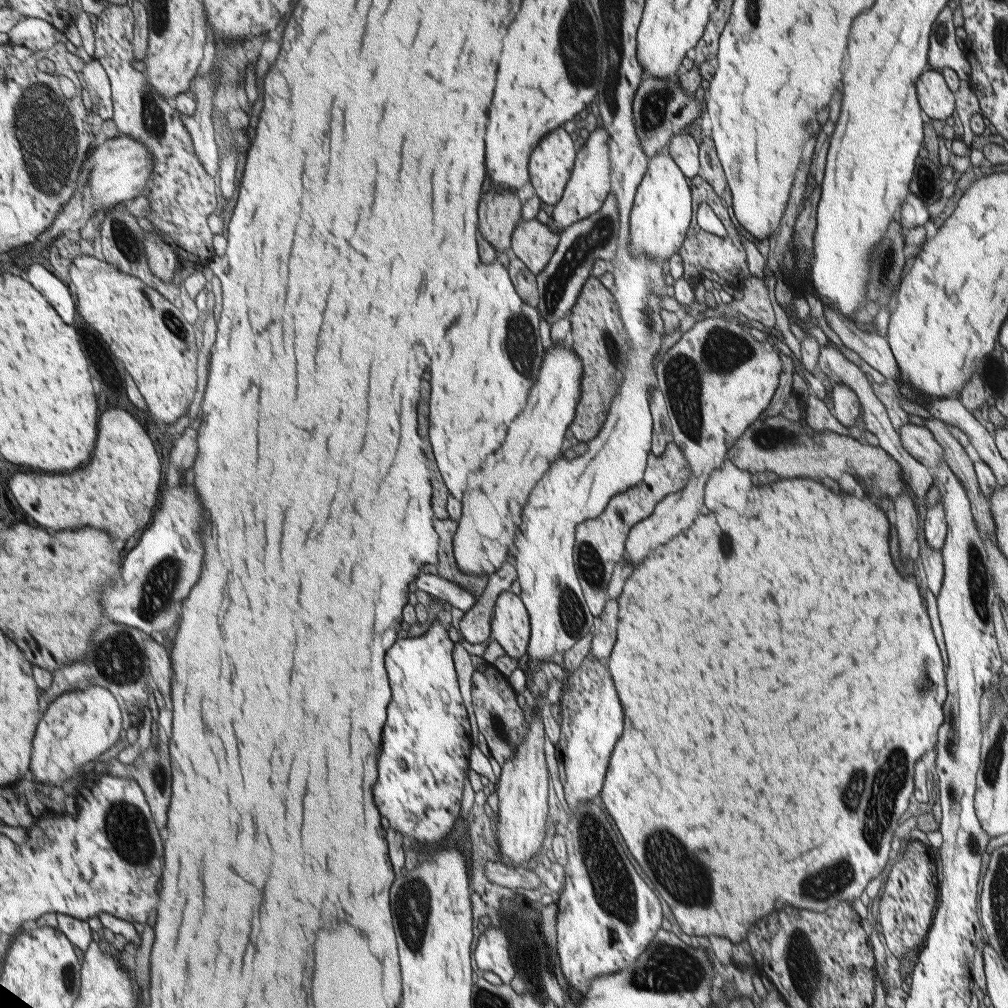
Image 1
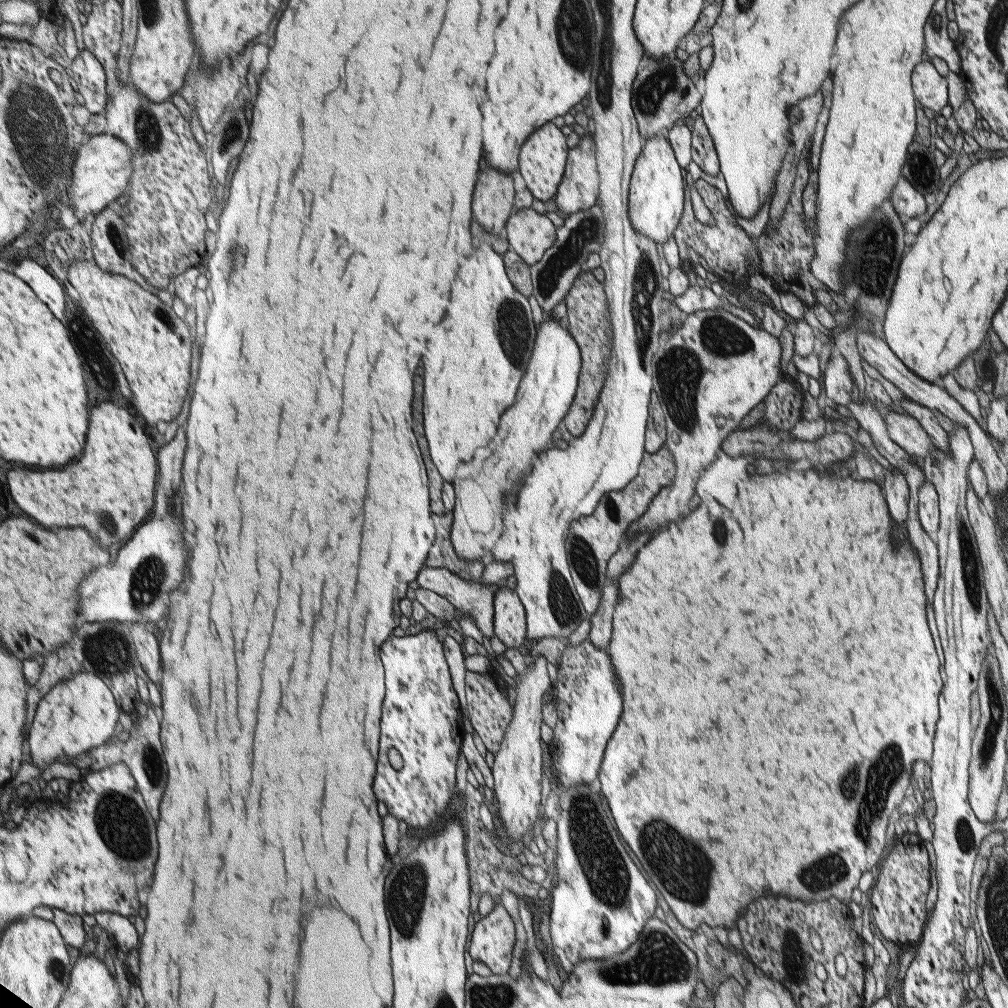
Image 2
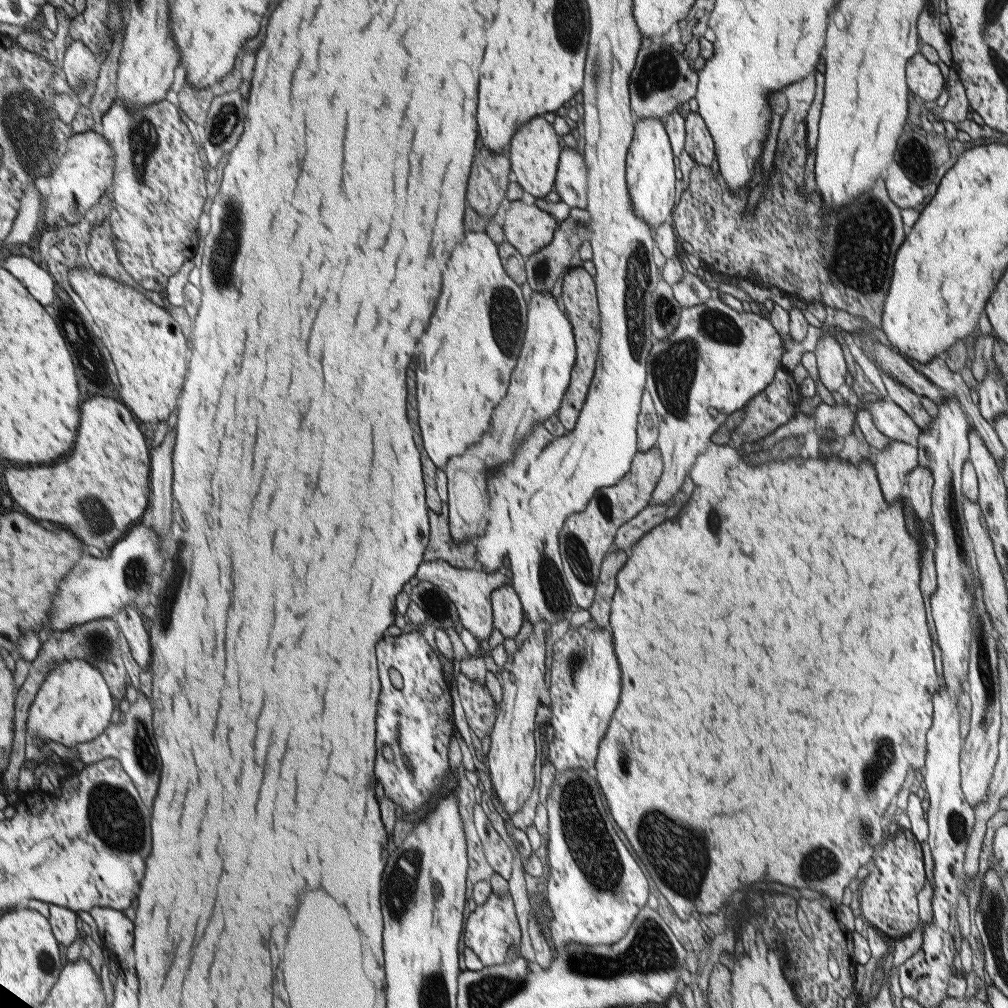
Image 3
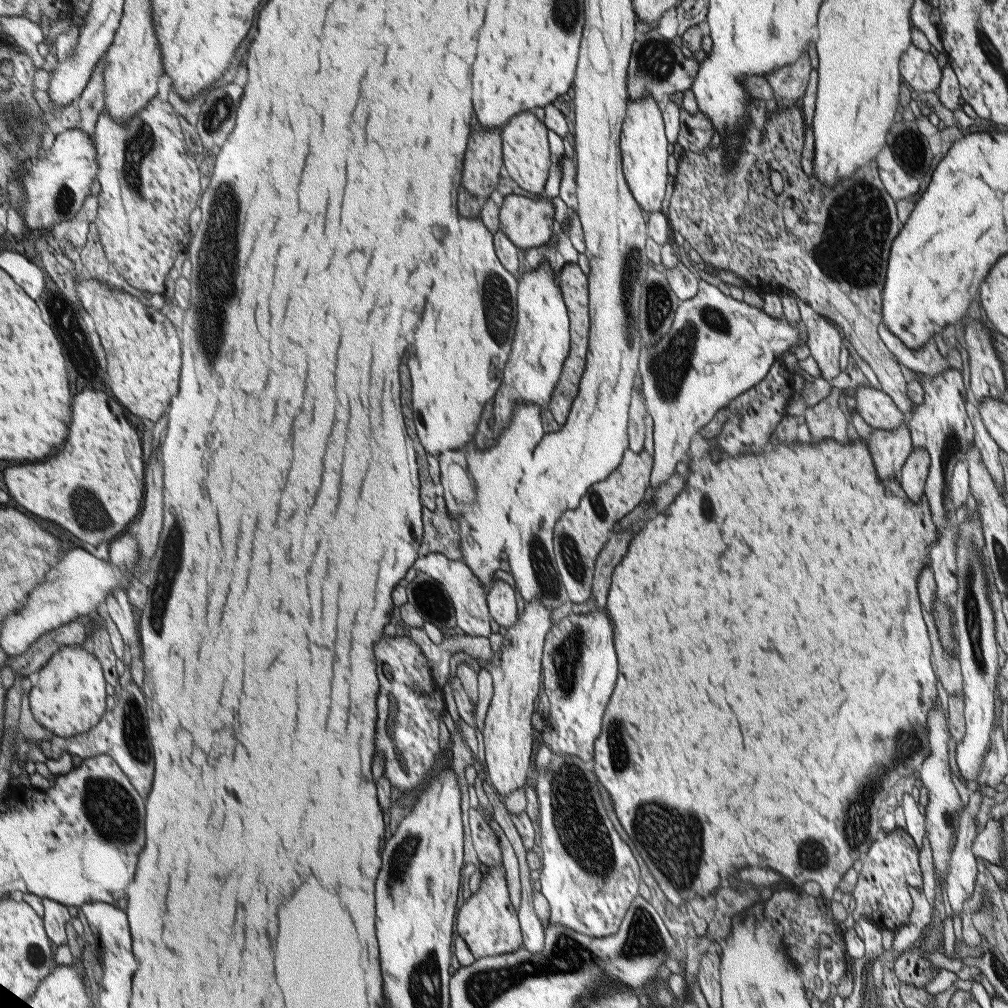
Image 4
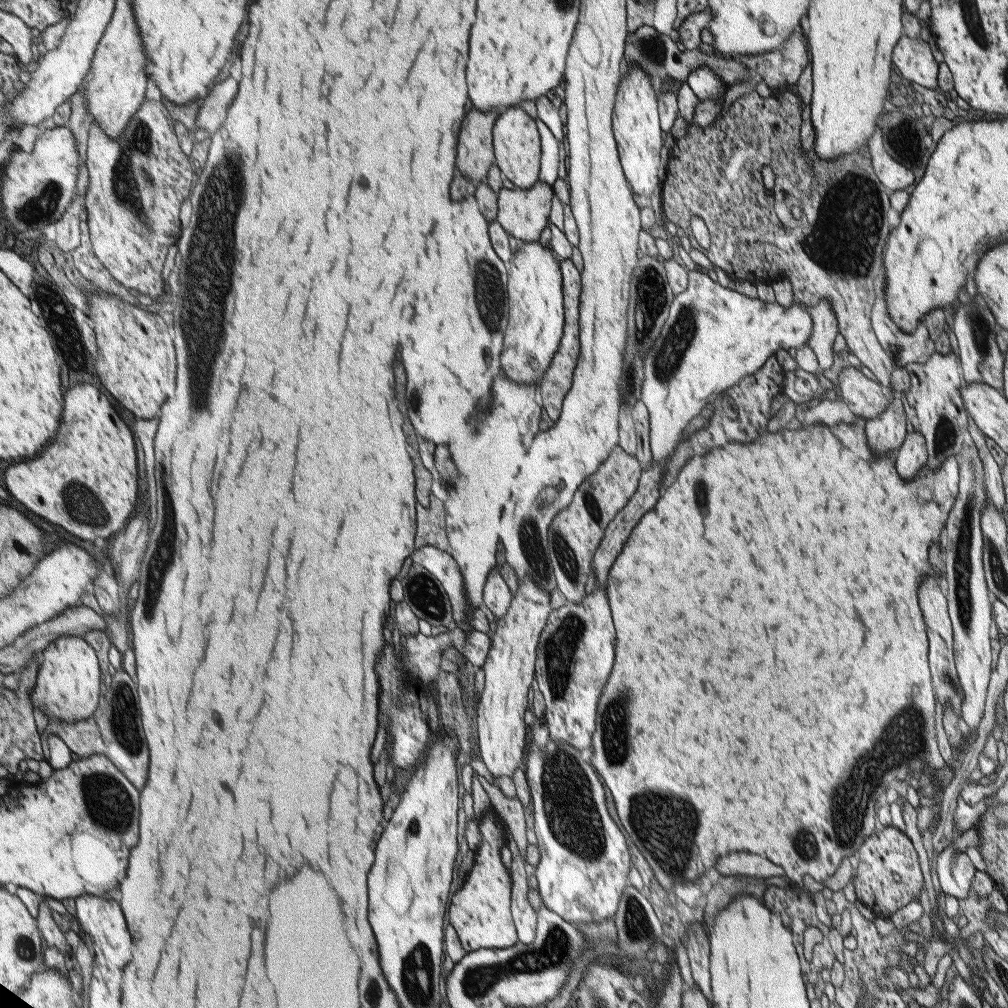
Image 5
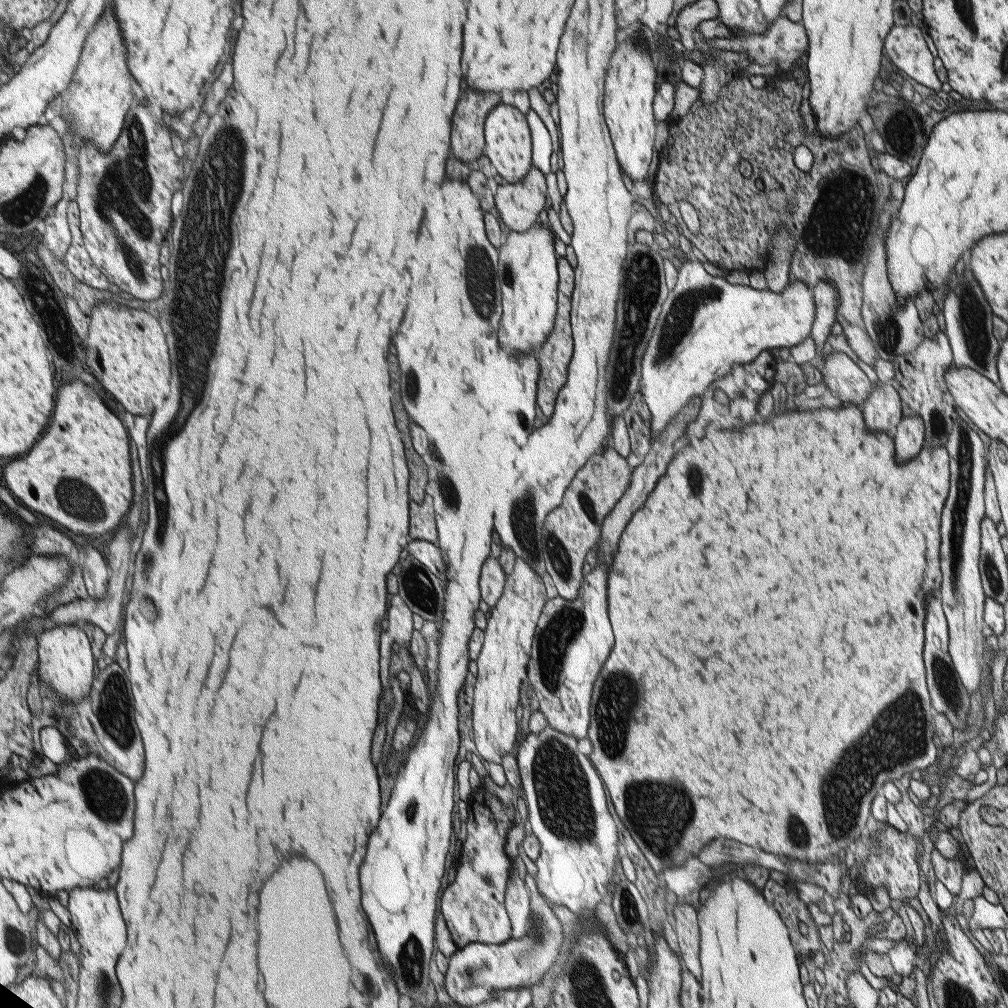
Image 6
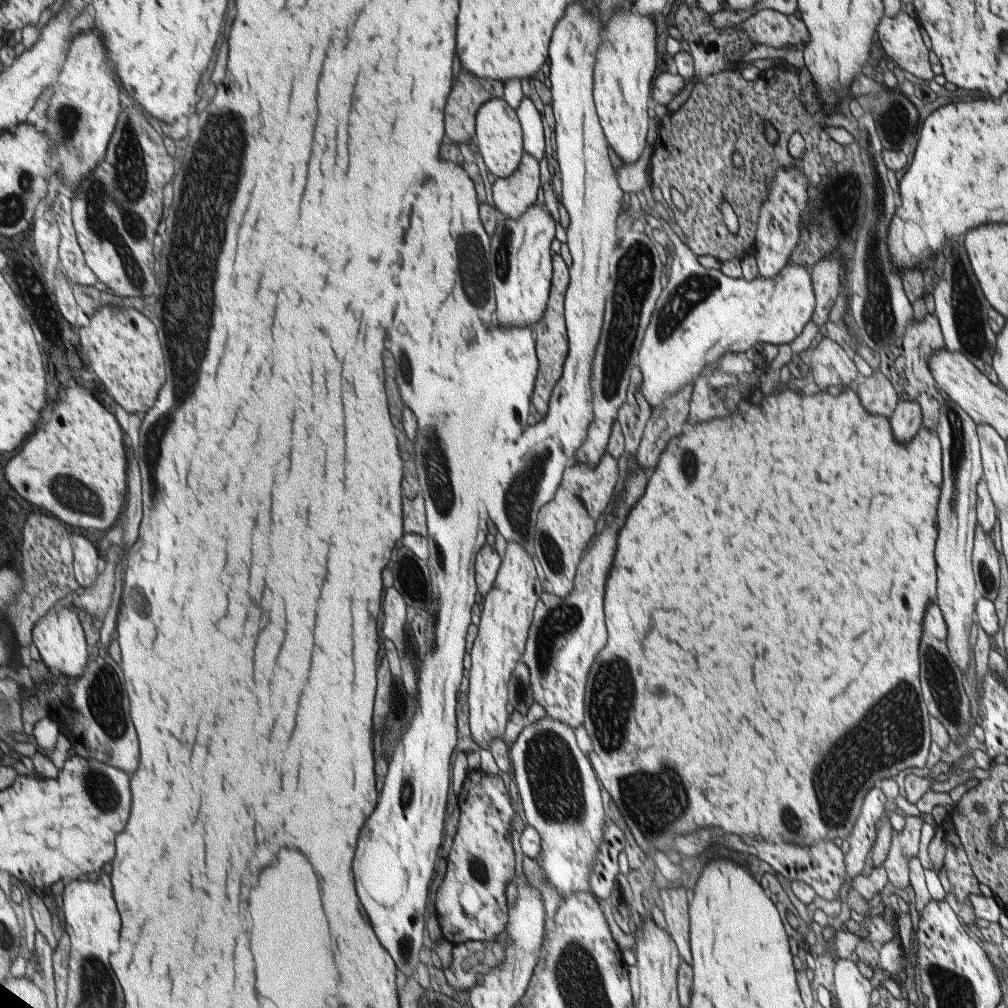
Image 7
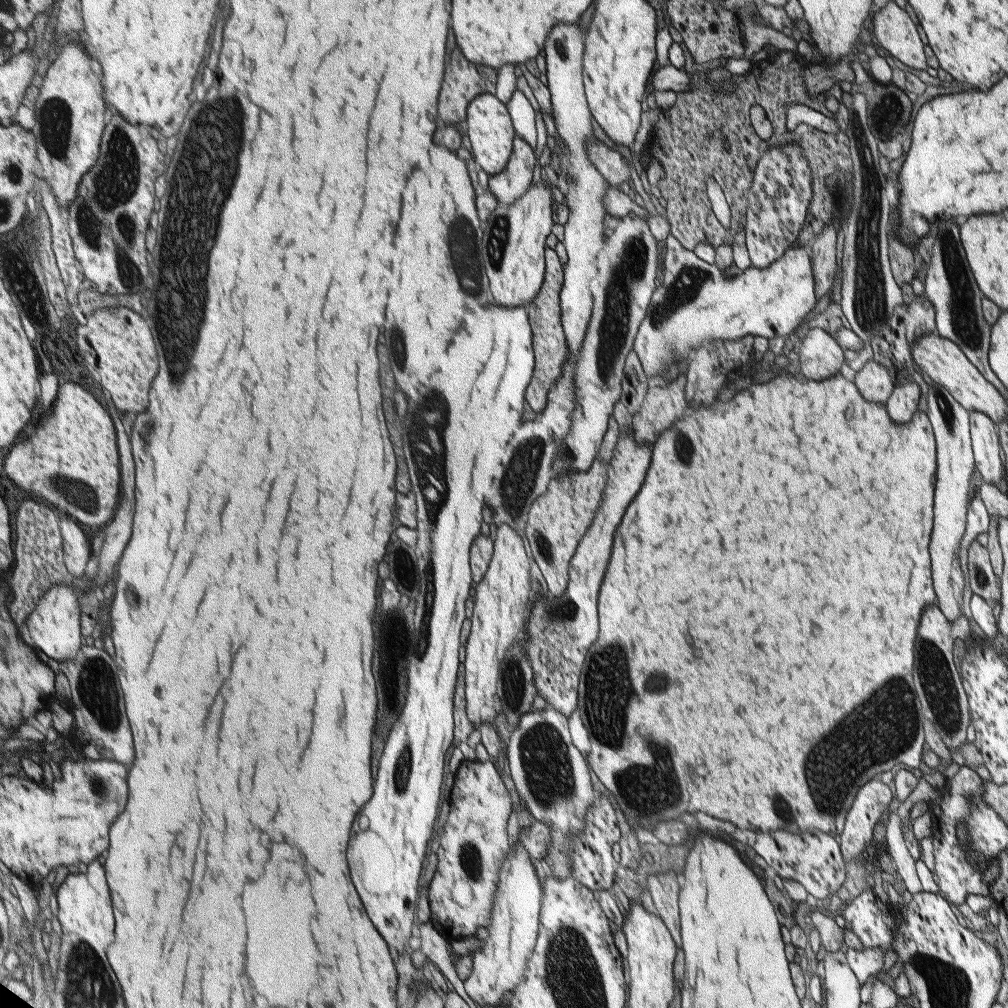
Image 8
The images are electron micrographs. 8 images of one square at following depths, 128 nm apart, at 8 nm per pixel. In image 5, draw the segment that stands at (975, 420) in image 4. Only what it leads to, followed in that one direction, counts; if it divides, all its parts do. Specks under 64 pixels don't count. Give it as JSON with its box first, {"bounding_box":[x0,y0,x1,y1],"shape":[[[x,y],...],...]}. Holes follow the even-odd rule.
{"bounding_box":[969,419,1005,512],"shape":[[[969,419],[969,434],[978,448],[984,469],[984,485],[986,486],[987,500],[1002,512],[1005,507],[1004,484],[1002,484],[1002,475],[1000,466],[994,461],[988,446],[986,446],[986,436],[980,431],[980,428]]]}

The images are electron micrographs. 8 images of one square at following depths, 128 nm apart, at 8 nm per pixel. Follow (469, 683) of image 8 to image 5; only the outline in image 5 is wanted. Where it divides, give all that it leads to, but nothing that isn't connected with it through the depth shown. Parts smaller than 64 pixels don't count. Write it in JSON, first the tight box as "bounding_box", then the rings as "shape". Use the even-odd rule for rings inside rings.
{"bounding_box":[476,578,550,780],"shape":[[[525,578],[520,581],[516,590],[515,600],[509,606],[508,613],[497,618],[496,633],[491,638],[491,647],[482,668],[485,672],[485,687],[478,702],[476,715],[477,726],[477,757],[481,758],[488,770],[493,774],[494,780],[499,776],[512,777],[518,768],[524,768],[524,750],[526,750],[526,722],[524,712],[528,710],[528,692],[534,682],[535,662],[540,632],[546,626],[550,614],[550,596],[542,590],[533,580]]]}

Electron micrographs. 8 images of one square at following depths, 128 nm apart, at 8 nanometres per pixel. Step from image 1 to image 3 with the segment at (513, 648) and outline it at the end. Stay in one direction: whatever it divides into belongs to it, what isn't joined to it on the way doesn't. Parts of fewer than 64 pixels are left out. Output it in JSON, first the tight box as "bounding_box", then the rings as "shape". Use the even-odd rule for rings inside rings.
{"bounding_box":[492,584,522,638],"shape":[[[510,584],[492,591],[493,628],[498,629],[505,638],[514,638],[522,626],[522,606]]]}

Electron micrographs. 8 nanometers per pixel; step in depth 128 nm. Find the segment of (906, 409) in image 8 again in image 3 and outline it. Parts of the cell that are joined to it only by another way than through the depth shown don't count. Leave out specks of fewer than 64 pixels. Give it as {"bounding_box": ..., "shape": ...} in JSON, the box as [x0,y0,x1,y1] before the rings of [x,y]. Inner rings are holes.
{"bounding_box":[906,465,933,520],"shape":[[[918,465],[913,468],[906,480],[906,494],[920,520],[930,520],[932,516],[933,476],[930,470]]]}

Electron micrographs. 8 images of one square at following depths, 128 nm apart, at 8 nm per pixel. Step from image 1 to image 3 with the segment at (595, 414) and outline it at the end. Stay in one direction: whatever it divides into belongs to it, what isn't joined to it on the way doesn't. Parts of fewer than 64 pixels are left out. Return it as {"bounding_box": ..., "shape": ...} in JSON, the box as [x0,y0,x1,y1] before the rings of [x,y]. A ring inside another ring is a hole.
{"bounding_box":[560,266,601,431],"shape":[[[582,266],[574,267],[563,277],[562,297],[560,304],[566,313],[570,324],[572,324],[573,335],[575,336],[577,357],[576,364],[572,367],[570,384],[564,393],[562,404],[560,405],[560,422],[568,431],[574,431],[576,422],[579,421],[580,411],[585,405],[589,388],[591,388],[592,378],[596,370],[598,358],[599,342],[601,339],[601,326],[599,315],[599,302],[597,288],[593,276]]]}

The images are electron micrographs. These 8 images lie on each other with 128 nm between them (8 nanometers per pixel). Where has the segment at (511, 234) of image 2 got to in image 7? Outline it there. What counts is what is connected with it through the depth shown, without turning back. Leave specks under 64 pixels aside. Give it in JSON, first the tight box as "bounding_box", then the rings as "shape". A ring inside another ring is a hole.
{"bounding_box":[492,152,538,220],"shape":[[[523,152],[520,166],[508,178],[498,177],[492,185],[495,207],[506,219],[518,220],[538,198],[538,160]]]}

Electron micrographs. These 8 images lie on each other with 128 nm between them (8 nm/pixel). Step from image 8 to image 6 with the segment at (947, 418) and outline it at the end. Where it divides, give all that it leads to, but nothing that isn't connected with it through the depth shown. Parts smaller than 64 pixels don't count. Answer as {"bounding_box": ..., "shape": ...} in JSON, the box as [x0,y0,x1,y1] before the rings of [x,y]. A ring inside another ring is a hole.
{"bounding_box":[940,411,987,694],"shape":[[[951,411],[954,430],[948,433],[945,449],[951,456],[951,486],[949,497],[941,514],[940,562],[944,574],[944,586],[940,588],[940,600],[949,626],[949,655],[951,656],[959,681],[972,694],[983,687],[985,641],[983,619],[986,593],[982,588],[979,571],[981,550],[981,522],[985,513],[984,484],[987,458],[984,442],[957,414]]]}

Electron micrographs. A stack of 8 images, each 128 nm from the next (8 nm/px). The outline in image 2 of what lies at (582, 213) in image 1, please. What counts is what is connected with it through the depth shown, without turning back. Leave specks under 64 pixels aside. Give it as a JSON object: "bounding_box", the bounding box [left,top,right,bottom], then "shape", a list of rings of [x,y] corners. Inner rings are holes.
{"bounding_box":[554,134,600,216],"shape":[[[590,134],[583,136],[576,147],[569,149],[563,179],[558,185],[557,193],[554,197],[558,211],[557,215],[562,212],[571,216],[573,213],[592,208],[597,204],[600,175],[598,174],[596,155],[597,144],[595,143],[595,138]]]}

